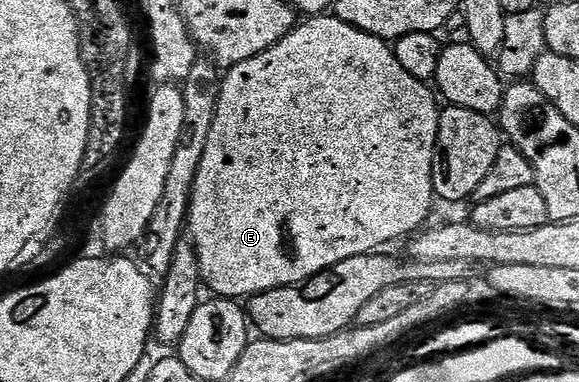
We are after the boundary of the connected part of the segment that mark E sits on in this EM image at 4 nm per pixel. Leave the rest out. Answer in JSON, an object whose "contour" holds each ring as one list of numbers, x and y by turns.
{"contour":[[310,16,302,21,279,42,272,44,272,48,252,56,252,60,244,60,229,67,222,80,212,132,208,132,204,160,200,160,200,168,190,193,190,213,186,215,188,241,198,258,202,282,205,289,207,286,219,298,249,300,255,294,263,294,272,288,307,282,320,271,340,264,340,260,381,251,389,247,386,246,389,242,402,237,405,239,422,230,427,225,426,217,430,209,436,203,432,164,440,105,435,91,400,65,387,39,372,36,336,16]]}

